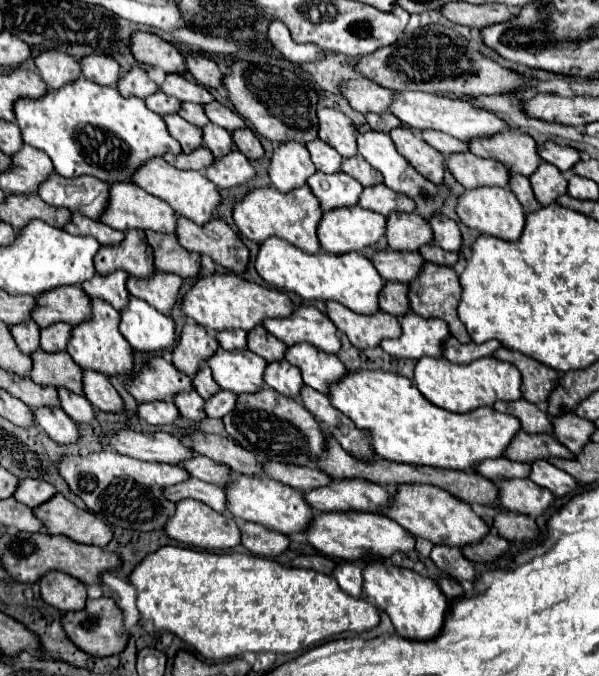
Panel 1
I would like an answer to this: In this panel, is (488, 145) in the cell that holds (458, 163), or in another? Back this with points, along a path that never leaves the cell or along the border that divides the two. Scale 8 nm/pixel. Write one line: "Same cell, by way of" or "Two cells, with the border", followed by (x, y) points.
Two cells, with the border (468, 151), (481, 158), (498, 160), (510, 172)

